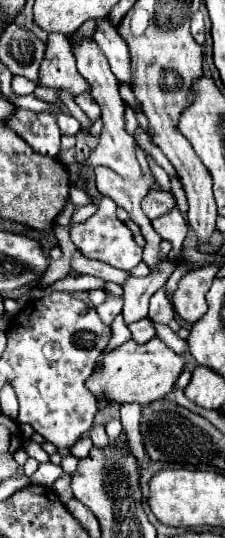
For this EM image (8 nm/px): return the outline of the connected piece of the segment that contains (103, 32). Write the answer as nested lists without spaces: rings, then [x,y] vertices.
[[[106,18],[96,20],[96,22],[98,22],[98,28],[96,28],[96,34],[92,38],[98,42],[98,46],[102,48],[102,52],[106,54],[114,76],[118,78],[120,84],[134,86],[126,42],[122,40],[122,36],[118,34],[118,30]]]

